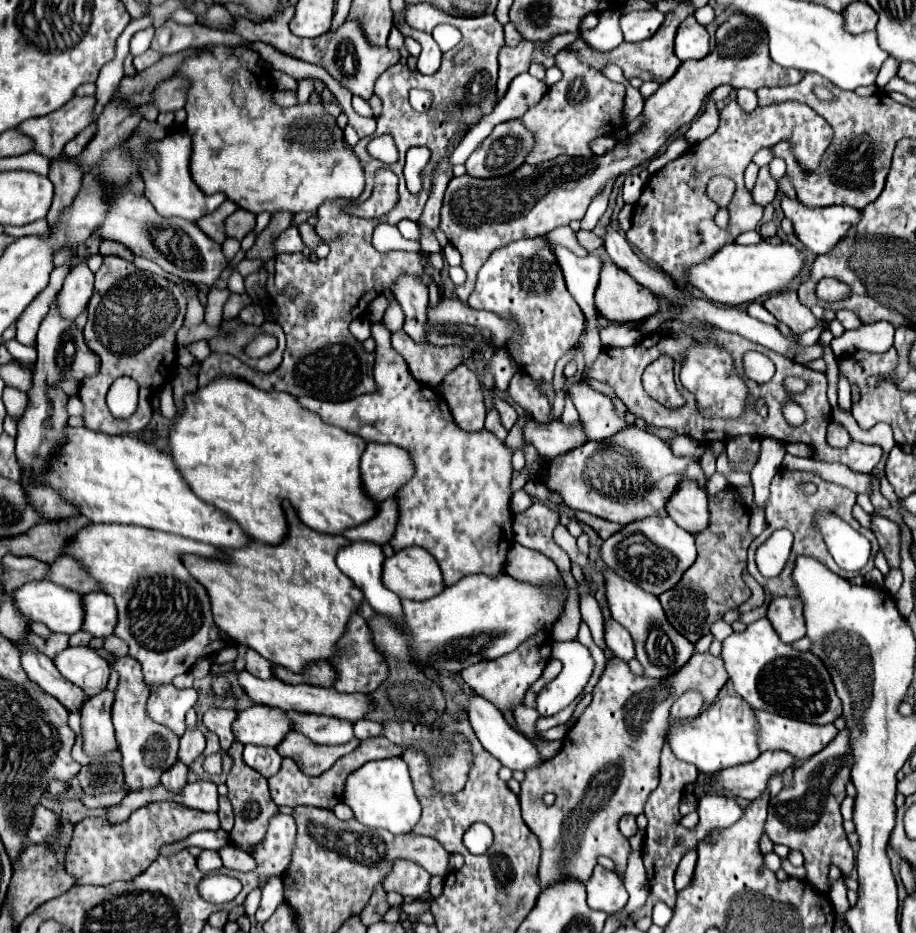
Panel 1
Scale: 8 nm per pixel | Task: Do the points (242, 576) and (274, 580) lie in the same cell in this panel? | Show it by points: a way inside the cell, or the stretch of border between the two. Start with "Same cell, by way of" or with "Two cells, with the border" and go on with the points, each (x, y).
Same cell, by way of (258, 580)

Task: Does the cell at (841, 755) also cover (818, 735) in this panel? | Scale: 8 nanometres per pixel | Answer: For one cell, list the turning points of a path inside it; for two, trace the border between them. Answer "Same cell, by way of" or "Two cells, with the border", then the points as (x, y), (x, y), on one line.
Two cells, with the border (798, 763), (809, 759), (812, 755), (816, 755), (816, 753), (825, 749), (839, 732)

